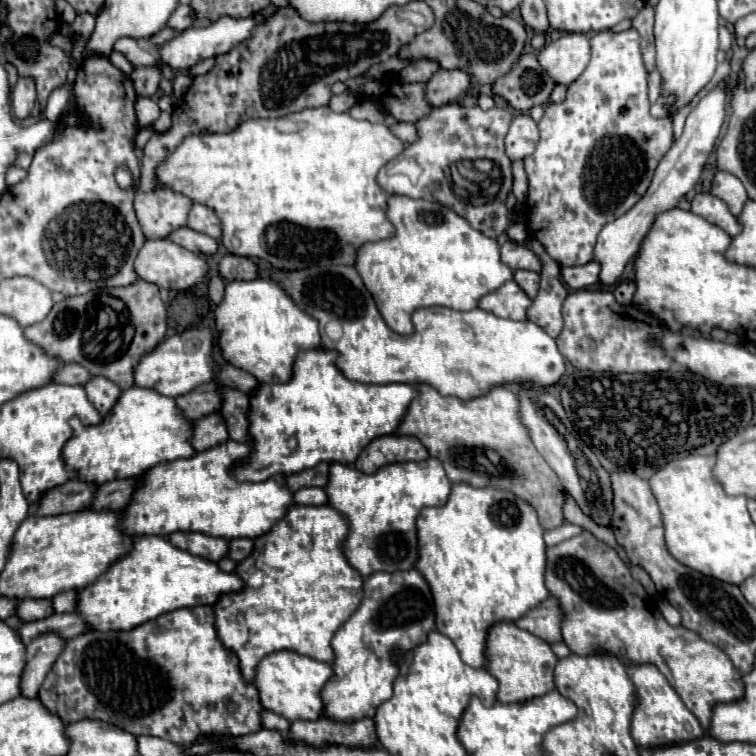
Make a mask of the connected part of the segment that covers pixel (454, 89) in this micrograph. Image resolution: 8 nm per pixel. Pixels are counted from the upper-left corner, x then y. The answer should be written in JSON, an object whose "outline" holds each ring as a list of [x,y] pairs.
{"outline":[[[440,69],[432,79],[426,81],[426,101],[430,107],[440,107],[458,99],[466,89],[470,89],[470,77],[462,71]]]}

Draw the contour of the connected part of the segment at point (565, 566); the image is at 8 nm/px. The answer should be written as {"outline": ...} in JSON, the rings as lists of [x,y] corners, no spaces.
{"outline":[[[584,531],[546,549],[546,587],[550,597],[558,599],[564,611],[562,639],[572,653],[588,655],[594,647],[604,647],[622,661],[652,663],[676,687],[684,705],[708,729],[712,707],[716,703],[730,703],[742,697],[740,673],[732,661],[714,643],[708,643],[694,631],[678,625],[672,627],[662,615],[656,619],[654,603],[644,587],[632,579],[628,565],[620,559],[616,549]]]}

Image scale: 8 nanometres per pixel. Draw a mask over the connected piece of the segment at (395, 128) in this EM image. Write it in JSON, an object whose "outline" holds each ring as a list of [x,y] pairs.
{"outline":[[[396,123],[396,125],[390,125],[390,131],[404,143],[412,143],[416,139],[416,129],[412,123]]]}

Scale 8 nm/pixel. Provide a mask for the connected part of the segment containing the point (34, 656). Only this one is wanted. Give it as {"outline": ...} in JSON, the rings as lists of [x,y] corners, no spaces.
{"outline":[[[50,633],[40,635],[26,647],[26,667],[24,675],[20,679],[20,693],[28,699],[34,699],[38,695],[38,689],[50,671],[52,663],[58,659],[60,651],[64,647],[64,639]]]}

